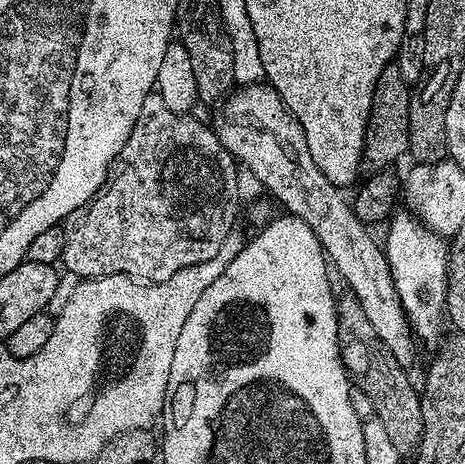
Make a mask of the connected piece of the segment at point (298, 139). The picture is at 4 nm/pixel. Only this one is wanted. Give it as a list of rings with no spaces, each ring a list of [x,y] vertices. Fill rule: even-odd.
[[[267,84],[233,89],[218,113],[214,129],[226,152],[230,152],[243,169],[254,172],[265,191],[272,193],[287,213],[310,224],[310,232],[318,236],[335,273],[337,270],[344,277],[345,284],[352,289],[349,290],[351,297],[362,304],[362,312],[366,312],[374,332],[378,332],[378,340],[386,344],[400,366],[411,367],[418,342],[398,300],[387,253],[380,251],[379,244],[368,235],[369,227],[360,222],[353,207],[347,201],[344,203],[341,187],[318,172],[318,164],[314,164],[314,156],[310,156],[310,148],[306,148],[302,124],[289,112],[276,89]]]

